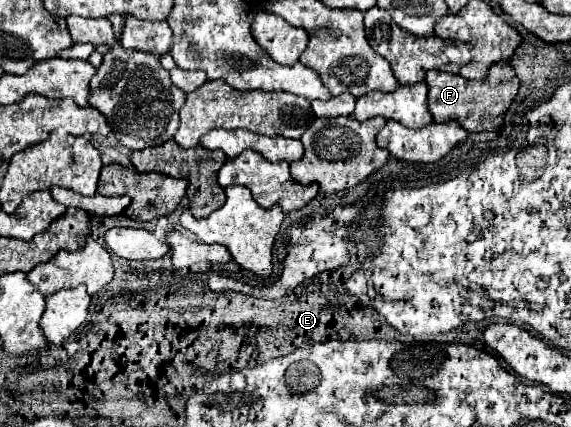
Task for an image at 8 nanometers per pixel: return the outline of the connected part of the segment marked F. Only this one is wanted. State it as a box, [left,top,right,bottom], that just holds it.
[425,61,519,133]

